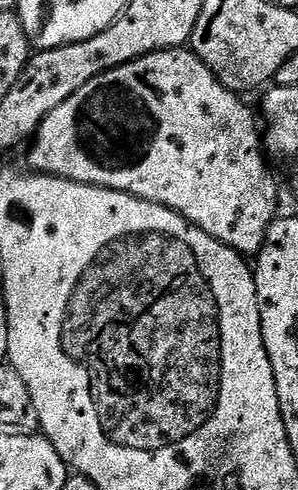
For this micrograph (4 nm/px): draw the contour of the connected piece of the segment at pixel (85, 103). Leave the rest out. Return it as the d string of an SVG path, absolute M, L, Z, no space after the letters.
M189 48L176 50L156 50L153 54L143 56L139 60L131 60L119 68L111 68L95 80L87 80L75 96L63 100L55 112L51 112L43 120L35 137L32 139L29 150L29 162L34 171L39 174L50 174L52 178L65 178L68 182L82 182L88 186L101 186L104 190L118 190L124 194L130 194L136 198L142 198L148 202L154 202L160 206L171 208L177 214L181 214L192 226L198 226L207 236L227 244L232 250L239 251L242 256L256 256L261 250L267 236L267 228L273 219L278 217L277 210L277 182L265 163L266 151L263 149L263 134L259 129L259 118L240 102L234 91L227 89L219 79L199 60L199 56Z

